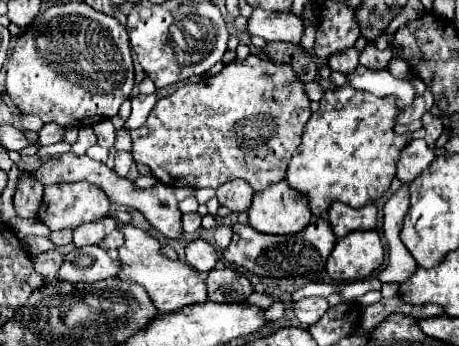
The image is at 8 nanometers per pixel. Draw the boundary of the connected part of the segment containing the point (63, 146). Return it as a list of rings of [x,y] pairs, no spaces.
[[[61,141],[49,146],[40,146],[38,148],[37,156],[44,157],[45,155],[55,156],[57,154],[63,154],[66,152],[69,152],[71,149],[71,146],[65,142]]]

